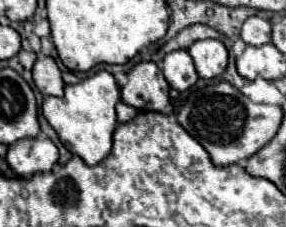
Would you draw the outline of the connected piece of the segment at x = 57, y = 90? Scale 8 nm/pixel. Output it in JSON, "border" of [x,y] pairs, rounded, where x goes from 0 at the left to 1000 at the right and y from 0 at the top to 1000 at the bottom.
{"border":[[[143,242],[122,286],[115,286],[115,357],[129,374],[129,392],[164,427],[164,419],[192,419],[213,427],[220,419],[220,348],[213,348],[213,313],[192,278],[185,251],[157,251]]]}

